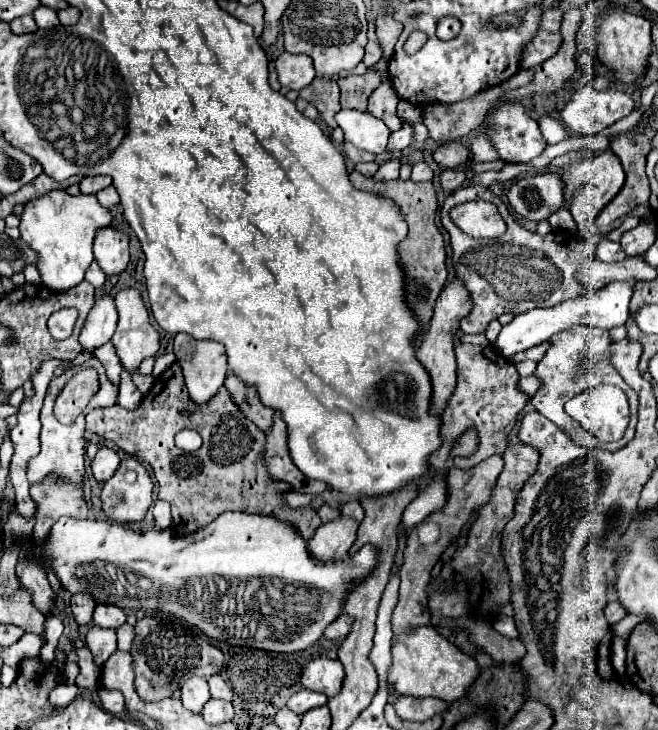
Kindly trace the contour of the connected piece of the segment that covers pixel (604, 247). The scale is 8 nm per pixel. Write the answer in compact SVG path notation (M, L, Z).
M602 240L596 248L596 256L604 262L624 262L628 256L622 252L618 242L610 242L610 240Z

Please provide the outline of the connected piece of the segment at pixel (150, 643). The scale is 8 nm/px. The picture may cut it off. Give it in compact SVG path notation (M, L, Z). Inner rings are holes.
M146 616L138 620L134 630L136 630L132 646L132 656L134 656L132 668L136 674L134 684L136 692L144 702L178 698L180 688L186 680L194 676L210 678L214 674L220 674L224 668L222 652L216 646L212 646L202 632L184 626L184 622L176 620L174 616Z

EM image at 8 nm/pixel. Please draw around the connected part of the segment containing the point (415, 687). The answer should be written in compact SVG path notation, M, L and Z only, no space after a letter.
M420 626L410 634L396 638L392 646L392 668L388 682L398 694L416 698L440 698L450 704L464 698L478 676L480 668L476 660L460 652L458 646L454 646L448 638L440 636L430 626Z

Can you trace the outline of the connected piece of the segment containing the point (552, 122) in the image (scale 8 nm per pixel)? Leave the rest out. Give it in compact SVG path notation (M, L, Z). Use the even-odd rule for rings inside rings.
M544 114L538 120L538 126L540 126L540 132L542 132L542 136L546 138L548 144L558 144L560 140L570 138L566 126L560 120L556 120L552 114Z

